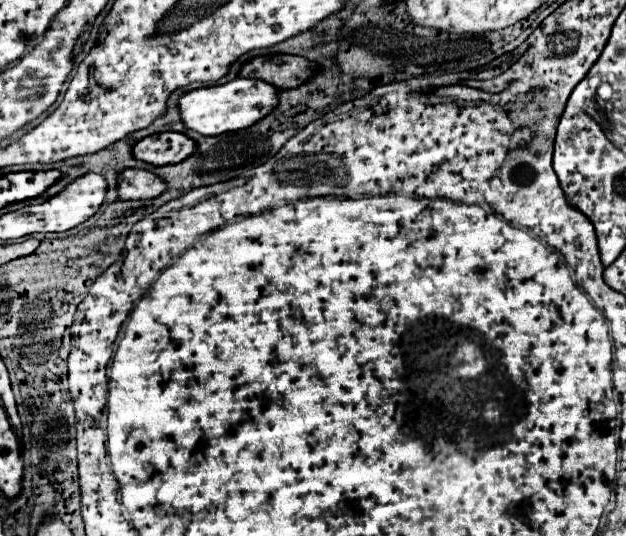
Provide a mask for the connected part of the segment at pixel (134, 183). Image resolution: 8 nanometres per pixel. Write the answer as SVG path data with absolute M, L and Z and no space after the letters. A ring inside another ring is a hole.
M127 168L121 178L117 192L121 200L147 200L147 198L157 198L161 196L169 186L163 184L159 176L155 176L149 170L139 170L139 168Z

